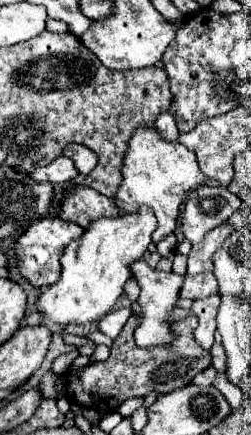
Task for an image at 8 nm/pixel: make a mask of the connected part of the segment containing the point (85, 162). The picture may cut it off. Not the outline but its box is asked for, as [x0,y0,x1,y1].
[64,143,98,175]

